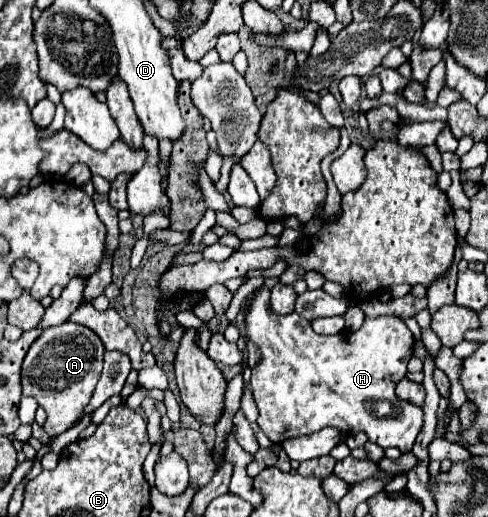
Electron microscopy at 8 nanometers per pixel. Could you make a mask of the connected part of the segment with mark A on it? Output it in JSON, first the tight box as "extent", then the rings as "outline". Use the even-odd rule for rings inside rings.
{"extent":[22,321,104,437],"outline":[[[72,321],[46,329],[28,349],[22,365],[22,391],[44,407],[46,421],[42,429],[50,437],[64,433],[82,415],[102,373],[102,353],[104,345],[98,335]]]}

